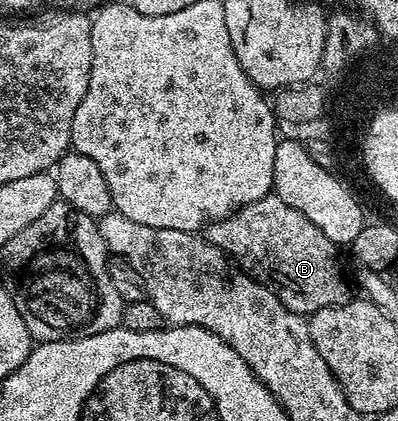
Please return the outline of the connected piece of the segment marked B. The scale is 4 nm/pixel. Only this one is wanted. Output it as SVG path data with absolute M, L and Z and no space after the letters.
M269 194L256 202L236 209L221 220L214 220L206 228L206 239L218 246L249 276L267 284L292 312L307 317L309 314L344 304L353 299L348 289L344 268L340 265L338 246L294 206L282 198Z

